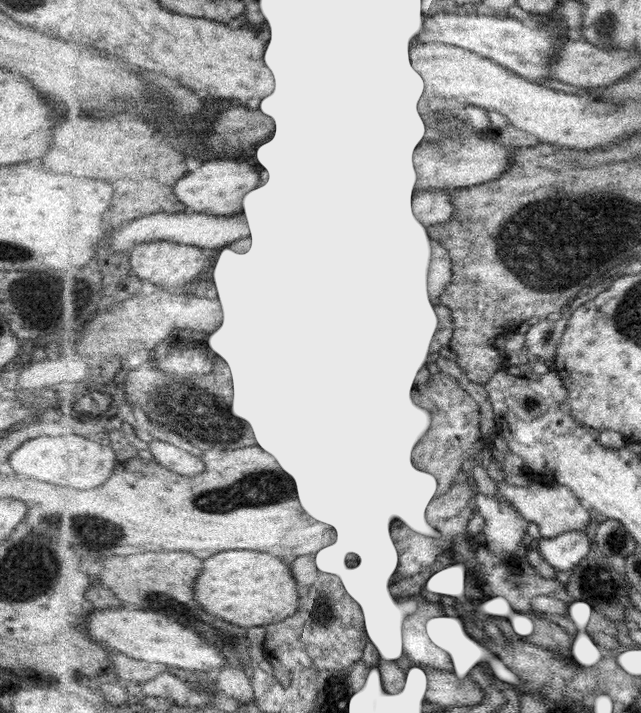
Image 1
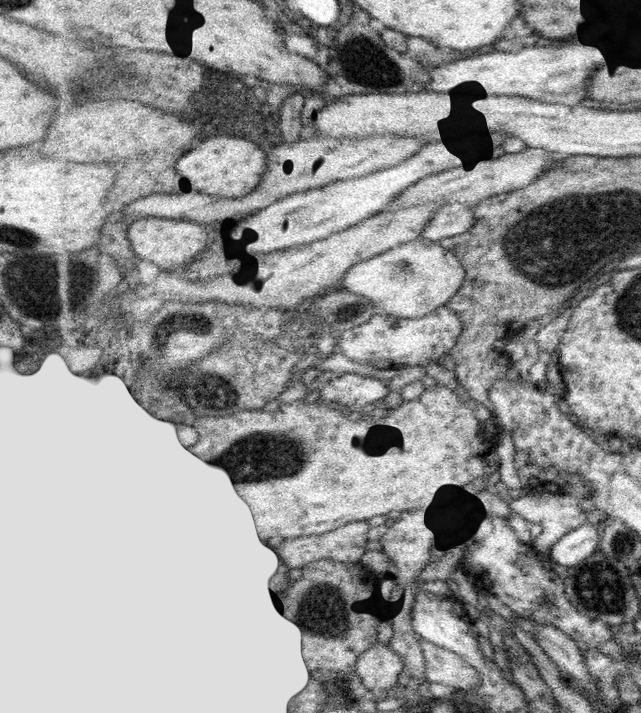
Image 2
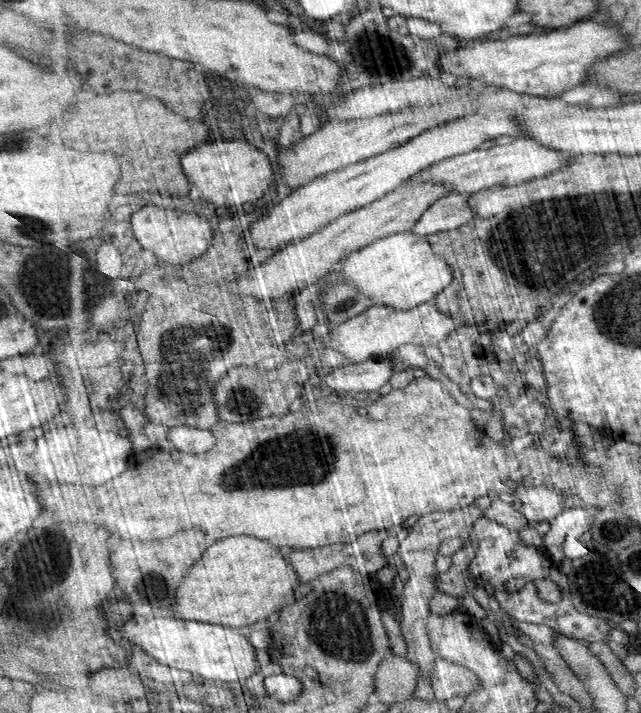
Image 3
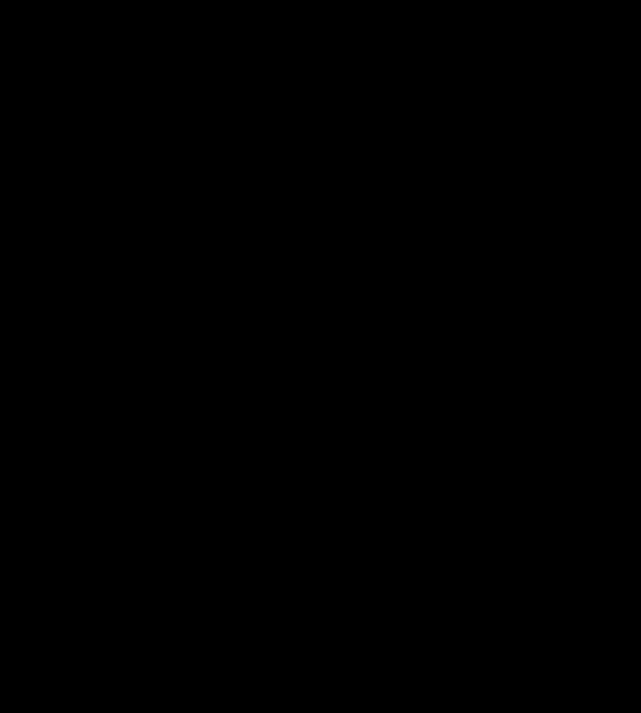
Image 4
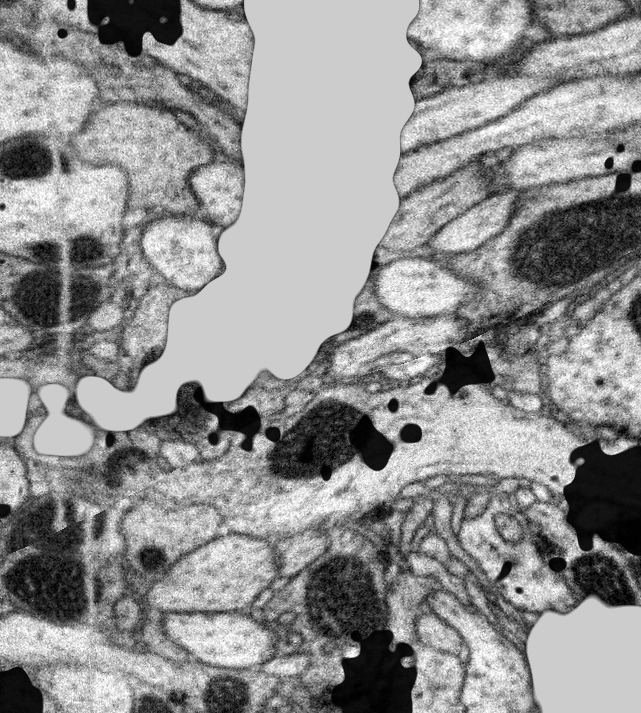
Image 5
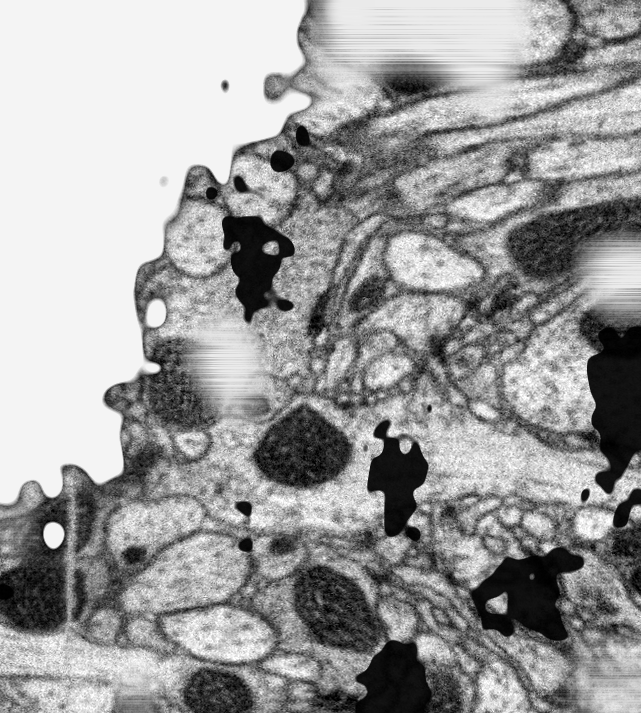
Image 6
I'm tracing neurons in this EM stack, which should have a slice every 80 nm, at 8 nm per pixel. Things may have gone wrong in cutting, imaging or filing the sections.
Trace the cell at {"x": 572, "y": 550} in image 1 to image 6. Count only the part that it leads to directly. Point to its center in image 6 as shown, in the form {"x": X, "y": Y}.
{"x": 593, "y": 525}

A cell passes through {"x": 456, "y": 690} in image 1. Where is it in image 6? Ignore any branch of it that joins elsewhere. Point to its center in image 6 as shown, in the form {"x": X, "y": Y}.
{"x": 429, "y": 648}

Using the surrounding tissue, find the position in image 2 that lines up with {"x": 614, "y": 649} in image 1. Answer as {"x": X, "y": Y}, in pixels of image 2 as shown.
{"x": 608, "y": 648}

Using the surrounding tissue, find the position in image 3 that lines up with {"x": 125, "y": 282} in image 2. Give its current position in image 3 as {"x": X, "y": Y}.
{"x": 122, "y": 273}

